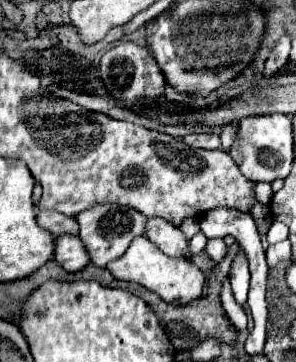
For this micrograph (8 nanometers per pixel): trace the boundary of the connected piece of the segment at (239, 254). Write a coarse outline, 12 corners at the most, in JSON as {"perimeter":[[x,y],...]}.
{"perimeter":[[236,251],[230,267],[232,293],[246,303],[250,271],[244,251]]}

